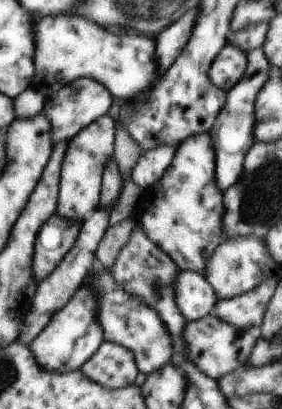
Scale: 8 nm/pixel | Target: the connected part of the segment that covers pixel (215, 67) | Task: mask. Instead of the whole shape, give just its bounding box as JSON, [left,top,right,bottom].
[209,43,247,93]

